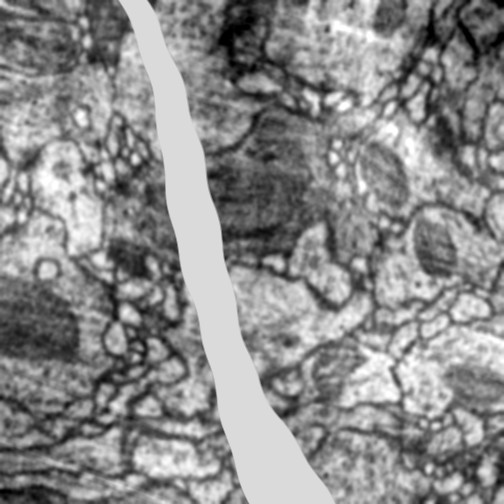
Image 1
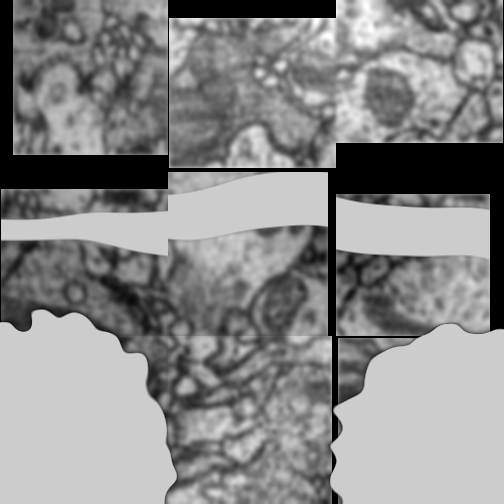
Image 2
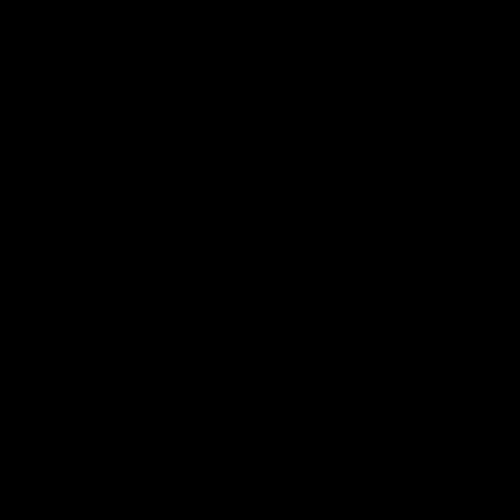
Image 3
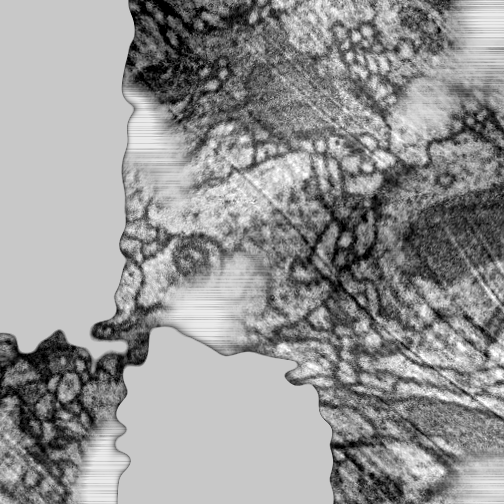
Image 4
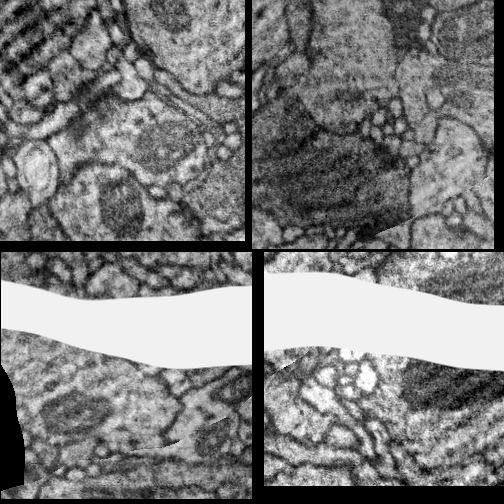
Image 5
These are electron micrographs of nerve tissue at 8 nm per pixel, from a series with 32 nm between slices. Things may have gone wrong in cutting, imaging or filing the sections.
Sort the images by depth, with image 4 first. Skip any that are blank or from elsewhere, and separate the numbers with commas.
4, 2, 1, 5

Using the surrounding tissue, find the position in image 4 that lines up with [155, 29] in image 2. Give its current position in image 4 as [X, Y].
[327, 38]

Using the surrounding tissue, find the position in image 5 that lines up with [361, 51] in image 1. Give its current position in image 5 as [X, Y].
[203, 40]

